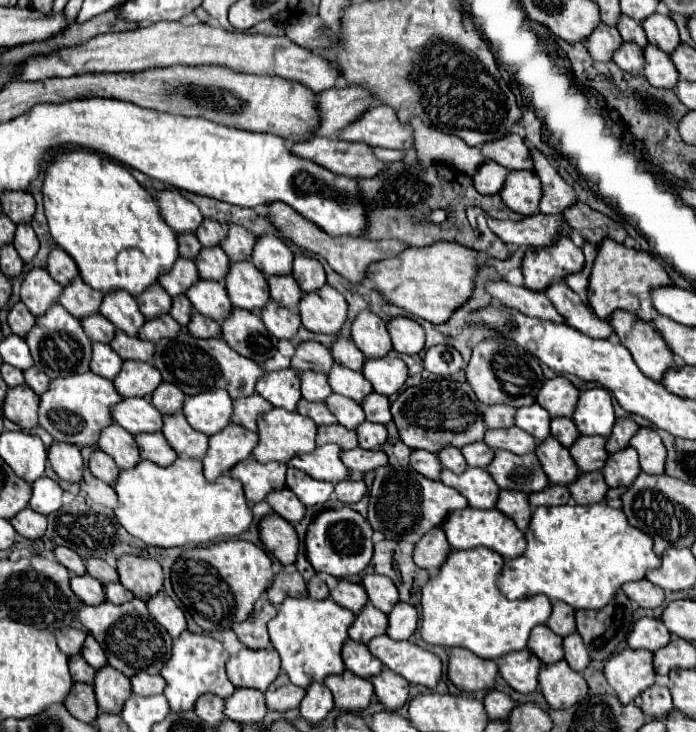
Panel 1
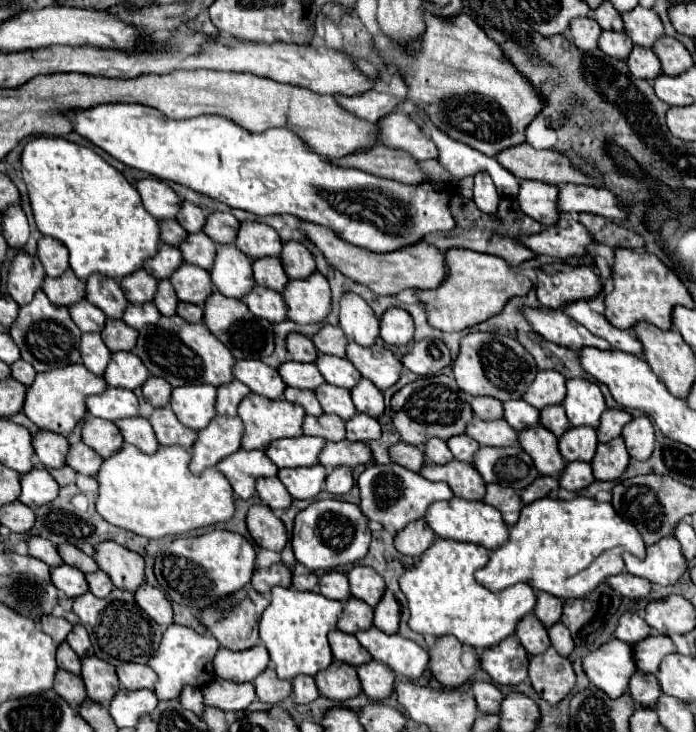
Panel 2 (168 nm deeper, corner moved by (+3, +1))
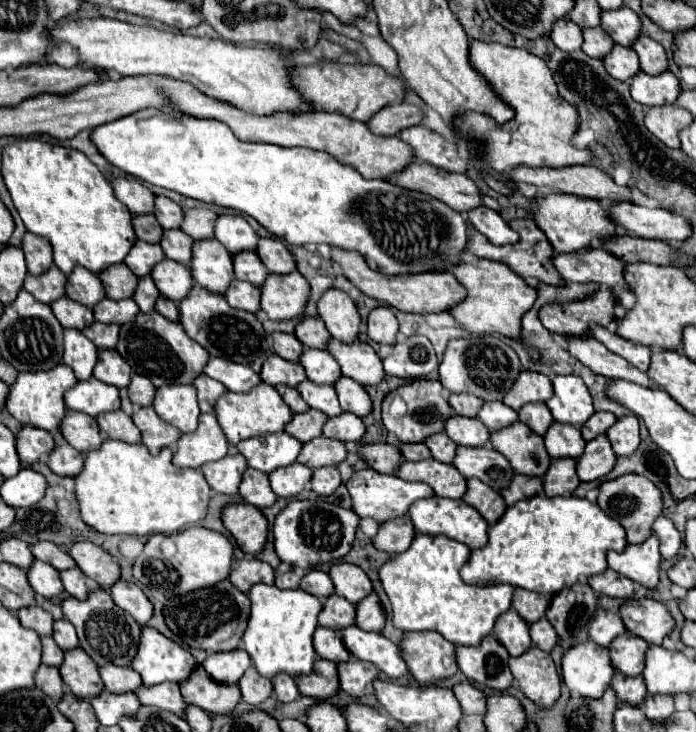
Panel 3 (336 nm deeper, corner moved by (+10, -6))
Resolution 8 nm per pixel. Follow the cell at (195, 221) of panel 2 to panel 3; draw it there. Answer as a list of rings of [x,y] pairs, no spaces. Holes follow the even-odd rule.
[[[156,196],[154,200],[154,216],[158,220],[158,224],[162,228],[180,228],[180,222],[184,218],[182,214],[182,208],[172,202],[170,198],[164,198],[164,196]]]

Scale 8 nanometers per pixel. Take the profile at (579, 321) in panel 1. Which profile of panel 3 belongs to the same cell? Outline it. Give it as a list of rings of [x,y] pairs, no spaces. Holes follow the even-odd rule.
[[[594,326],[594,328],[590,330],[590,334],[592,334],[598,342],[602,342],[608,350],[612,350],[612,352],[620,354],[622,358],[626,358],[626,360],[628,360],[630,364],[634,364],[638,370],[642,370],[642,372],[648,370],[648,366],[650,366],[650,354],[652,354],[648,346],[630,342],[630,340],[618,336],[618,334],[608,332],[608,330],[602,328],[602,326]]]

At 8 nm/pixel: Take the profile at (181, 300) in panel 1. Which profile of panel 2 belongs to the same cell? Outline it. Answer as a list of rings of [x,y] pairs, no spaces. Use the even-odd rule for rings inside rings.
[[[159,281],[159,287],[157,287],[157,295],[155,295],[155,301],[157,309],[165,315],[165,317],[171,317],[175,315],[175,309],[177,309],[177,295],[175,295],[175,289],[169,281]]]

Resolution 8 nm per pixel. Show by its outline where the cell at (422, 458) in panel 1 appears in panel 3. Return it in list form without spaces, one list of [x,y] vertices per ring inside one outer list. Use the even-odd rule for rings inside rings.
[[[358,444],[362,460],[380,474],[396,474],[396,468],[402,460],[400,448],[392,444]]]

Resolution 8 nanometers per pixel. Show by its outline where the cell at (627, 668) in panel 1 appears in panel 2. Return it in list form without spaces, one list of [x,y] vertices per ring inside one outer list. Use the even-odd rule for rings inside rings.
[[[611,639],[583,659],[583,669],[593,685],[605,691],[611,699],[617,699],[627,691],[629,681],[637,671],[633,645]]]

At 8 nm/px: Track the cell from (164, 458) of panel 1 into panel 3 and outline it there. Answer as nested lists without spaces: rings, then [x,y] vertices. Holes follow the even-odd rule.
[[[122,410],[102,412],[102,416],[96,416],[96,422],[100,426],[100,432],[106,438],[114,438],[114,440],[122,440],[122,442],[140,442],[140,432],[138,432],[136,424]]]

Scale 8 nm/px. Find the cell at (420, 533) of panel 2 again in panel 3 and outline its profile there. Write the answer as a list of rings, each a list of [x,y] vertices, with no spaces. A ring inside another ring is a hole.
[[[400,516],[398,520],[386,520],[386,524],[380,524],[378,534],[372,538],[372,544],[388,554],[398,554],[410,548],[414,536],[416,530],[412,526],[412,520],[408,516]]]

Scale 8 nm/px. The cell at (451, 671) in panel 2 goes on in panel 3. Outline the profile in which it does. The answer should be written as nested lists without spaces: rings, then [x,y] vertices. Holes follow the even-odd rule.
[[[404,632],[400,650],[418,684],[436,684],[459,670],[455,645],[438,632]]]

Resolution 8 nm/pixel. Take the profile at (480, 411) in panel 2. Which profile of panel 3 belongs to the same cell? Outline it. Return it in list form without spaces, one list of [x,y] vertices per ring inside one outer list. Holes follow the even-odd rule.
[[[462,392],[462,394],[448,394],[448,404],[452,404],[456,414],[476,416],[478,408],[482,406],[482,400],[478,396],[474,396],[474,394]]]

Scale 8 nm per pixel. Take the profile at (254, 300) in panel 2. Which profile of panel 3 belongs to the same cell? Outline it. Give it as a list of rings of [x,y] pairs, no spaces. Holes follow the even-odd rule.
[[[234,278],[224,296],[232,308],[242,308],[254,314],[260,310],[260,290],[250,282]]]

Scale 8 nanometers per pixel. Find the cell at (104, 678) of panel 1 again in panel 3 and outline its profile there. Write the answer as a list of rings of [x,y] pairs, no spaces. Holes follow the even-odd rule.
[[[72,648],[70,652],[64,652],[64,662],[58,670],[64,684],[84,700],[90,700],[104,690],[98,666],[94,664],[94,660],[90,660],[86,652],[82,652],[82,648]]]

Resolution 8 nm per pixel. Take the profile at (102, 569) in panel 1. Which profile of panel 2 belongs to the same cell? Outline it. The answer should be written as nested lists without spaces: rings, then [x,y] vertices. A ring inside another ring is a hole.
[[[59,545],[57,549],[59,549],[59,553],[61,553],[61,557],[63,557],[63,561],[65,561],[67,565],[71,565],[71,567],[83,571],[83,573],[99,571],[99,565],[95,565],[93,557],[85,555],[85,553],[79,551],[77,547],[73,547],[73,545]]]

